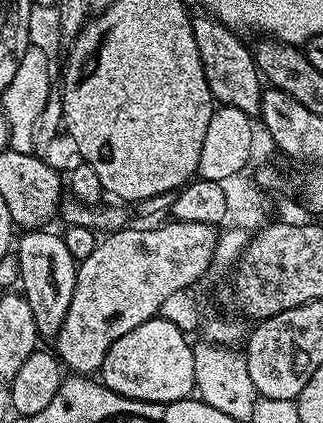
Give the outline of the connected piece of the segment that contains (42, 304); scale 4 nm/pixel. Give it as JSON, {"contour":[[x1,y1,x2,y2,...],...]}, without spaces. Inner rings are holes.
{"contour":[[44,228,25,231,21,235,22,238,20,236,17,239,16,254,18,250,18,268,23,278,30,282,33,292,36,294,52,293,52,296,35,296,32,293,28,296,28,300,39,335,56,336,63,326,68,307,72,302,72,294,75,292,77,262,68,251,65,237,48,231]]}

